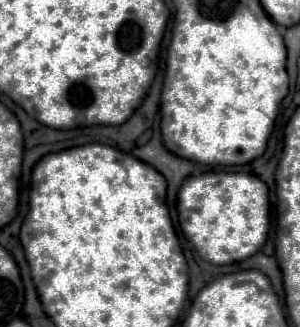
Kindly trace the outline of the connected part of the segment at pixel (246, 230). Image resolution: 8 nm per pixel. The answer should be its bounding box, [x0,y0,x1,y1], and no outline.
[177,171,269,265]

